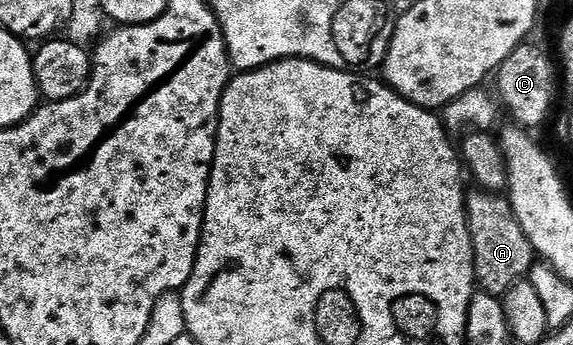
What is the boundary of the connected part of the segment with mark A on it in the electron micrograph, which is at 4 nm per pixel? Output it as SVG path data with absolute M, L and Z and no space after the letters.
M476 188L465 197L464 211L468 214L468 231L472 241L472 251L476 261L476 285L483 293L503 296L515 282L527 279L528 270L534 261L534 251L526 232L522 232L522 224L518 224L518 216L514 216L512 203L503 193Z

